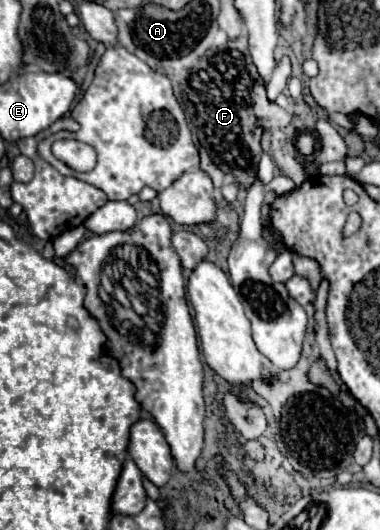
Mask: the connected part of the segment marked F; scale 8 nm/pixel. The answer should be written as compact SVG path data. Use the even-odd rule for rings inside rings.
M245 36L235 42L227 42L223 50L207 50L187 78L187 98L195 106L193 124L197 126L199 144L207 150L219 170L235 176L235 184L241 190L249 190L249 186L253 186L257 178L257 166L263 156L263 126L253 112L251 88L255 80L247 68L245 54L241 50L247 50Z

